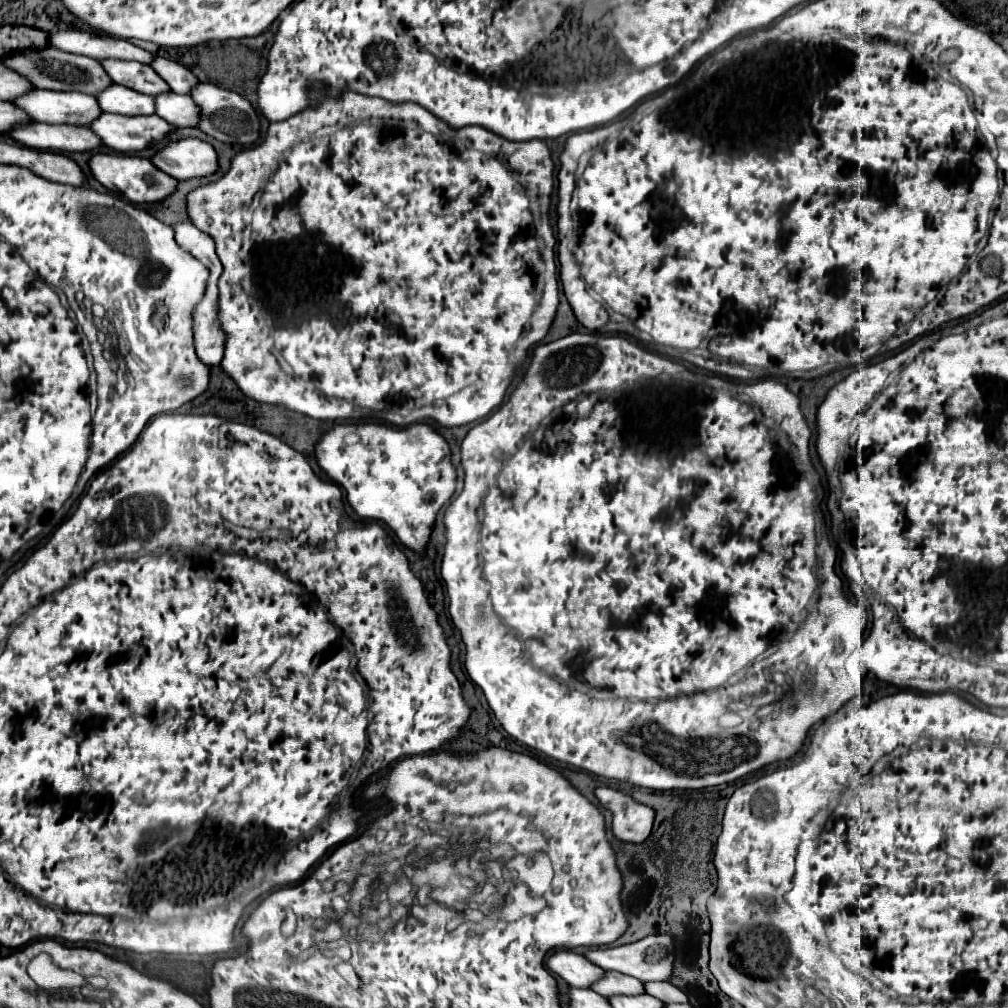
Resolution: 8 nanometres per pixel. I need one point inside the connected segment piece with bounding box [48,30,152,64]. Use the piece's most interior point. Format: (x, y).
(99, 46)

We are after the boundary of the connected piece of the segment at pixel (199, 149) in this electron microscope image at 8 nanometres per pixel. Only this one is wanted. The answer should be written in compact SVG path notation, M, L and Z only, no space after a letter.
M198 138L166 140L150 162L176 180L188 180L194 176L204 178L214 174L218 168L212 144Z

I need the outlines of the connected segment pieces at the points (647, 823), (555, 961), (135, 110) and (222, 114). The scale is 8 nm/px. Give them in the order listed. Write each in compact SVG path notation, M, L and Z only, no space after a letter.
M600 786L594 790L598 802L610 810L612 816L612 830L614 836L622 842L644 842L654 824L654 810L636 802L634 798Z
M556 950L548 960L546 966L552 974L560 976L574 988L588 988L592 982L596 982L604 970L586 960L584 956L576 954L574 950Z
M112 84L100 94L96 94L98 106L102 112L112 114L126 114L126 116L138 116L138 114L154 114L154 98L140 94L136 90L130 90L126 86Z
M200 82L190 90L190 98L200 108L198 128L204 134L208 134L208 136L212 136L212 138L216 138L220 142L230 142L230 144L252 144L258 138L258 128L260 128L258 112L240 94L218 88L214 84Z

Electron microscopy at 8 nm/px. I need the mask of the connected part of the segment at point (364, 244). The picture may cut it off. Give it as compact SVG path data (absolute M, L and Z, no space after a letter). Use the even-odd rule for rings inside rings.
M318 82L316 86L318 86L316 94L320 100L316 106L308 106L306 112L300 112L298 116L290 116L286 122L270 124L262 144L236 152L234 158L230 160L228 172L222 178L218 178L216 182L210 182L206 186L198 186L186 196L186 212L192 220L192 224L216 240L216 254L224 266L224 272L218 280L218 314L216 314L220 330L226 334L224 358L220 362L220 368L238 384L238 388L248 398L252 398L256 402L272 404L272 406L282 406L286 410L294 410L294 412L300 412L300 414L316 420L361 421L374 418L374 420L400 425L400 427L420 422L420 420L434 420L444 428L464 426L474 420L482 420L484 416L488 416L494 408L498 408L502 404L516 368L520 368L524 364L528 348L532 344L540 342L548 334L548 326L552 324L556 310L558 310L559 281L555 248L557 239L549 225L548 230L535 230L534 216L530 212L528 188L524 186L524 182L528 182L532 188L536 188L536 198L541 210L549 208L550 194L554 190L554 178L552 178L554 162L550 158L550 150L544 140L510 142L480 126L466 126L460 130L450 128L446 122L442 122L440 118L434 118L428 110L424 110L422 106L412 104L412 102L392 104L382 98L368 98L358 92L346 92L340 98L332 98L324 90L320 92L320 86L324 86L324 84ZM326 124L338 124L338 126L346 126L346 128L338 128L330 136L313 138ZM286 150L290 150L290 152L282 160L282 155ZM394 162L400 162L400 170L394 168ZM258 194L262 195L258 206L250 208L254 196ZM290 272L306 272L306 274L294 276L294 280L292 280L294 282L294 308L292 310L300 310L302 316L300 316L300 324L282 326L282 324L286 324L286 320L290 320ZM258 312L262 312L262 316L266 316L266 320L270 320L272 336L270 336L270 330L266 328L266 324L262 324L262 322L258 324ZM272 340L274 340L274 350L278 350L282 354L284 362L280 362L279 358L270 354Z

